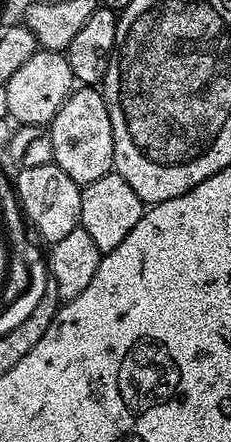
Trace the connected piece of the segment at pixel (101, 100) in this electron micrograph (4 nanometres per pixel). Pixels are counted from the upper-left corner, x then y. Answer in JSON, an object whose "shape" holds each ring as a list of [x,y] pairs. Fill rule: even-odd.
{"shape":[[[75,88],[64,103],[64,107],[60,107],[60,111],[56,111],[56,115],[51,119],[48,132],[52,139],[53,164],[60,166],[77,185],[84,187],[112,172],[114,168],[112,119],[108,115],[106,99],[97,88]]]}

